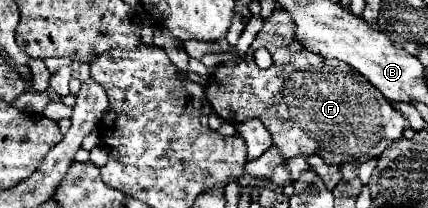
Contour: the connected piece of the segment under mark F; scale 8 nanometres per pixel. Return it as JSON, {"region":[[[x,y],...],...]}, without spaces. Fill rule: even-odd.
{"region":[[[270,18],[270,22],[266,22],[266,26],[256,34],[250,50],[252,52],[246,56],[218,64],[214,74],[208,78],[204,92],[214,112],[230,124],[242,124],[250,118],[260,118],[270,132],[274,146],[282,150],[286,160],[300,154],[318,154],[330,164],[364,162],[366,158],[380,156],[392,142],[402,138],[404,116],[392,108],[382,92],[344,62],[310,54],[300,42],[294,42],[294,22],[290,22],[290,18]],[[258,48],[266,48],[272,54],[274,62],[268,70],[258,68],[252,58],[254,50]]]}

